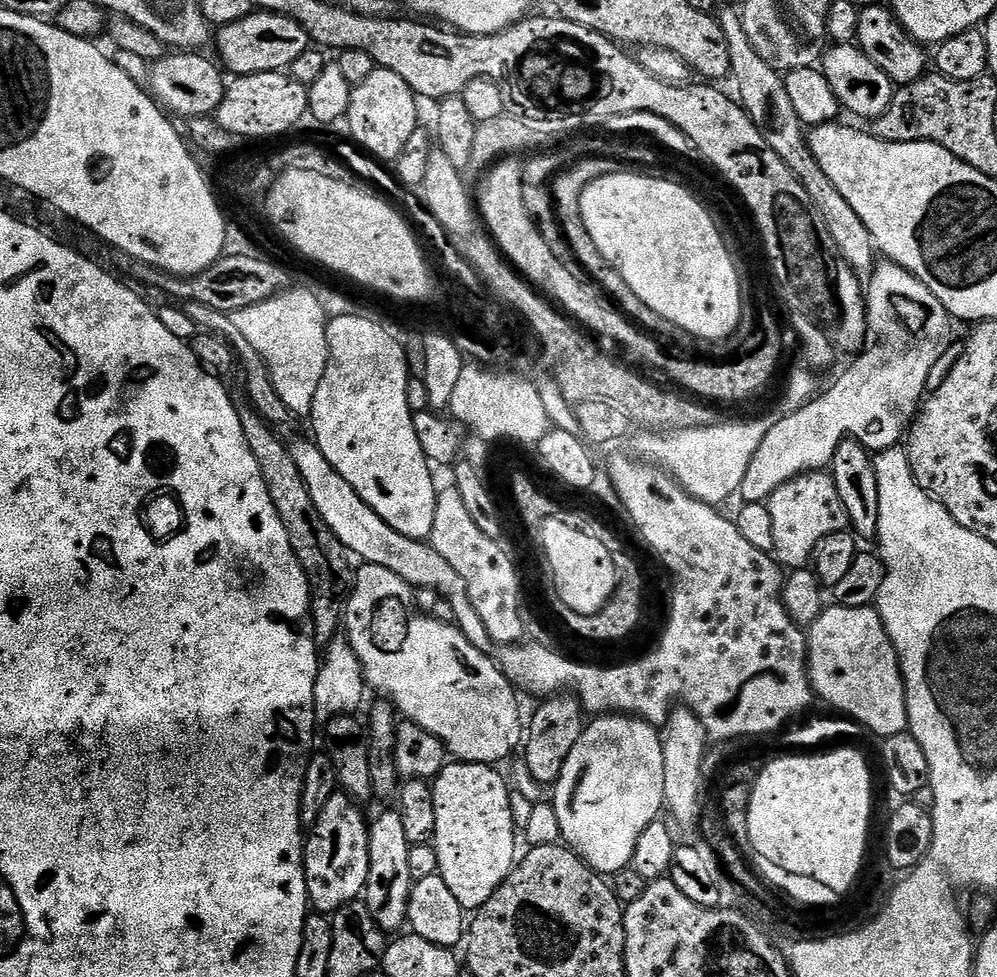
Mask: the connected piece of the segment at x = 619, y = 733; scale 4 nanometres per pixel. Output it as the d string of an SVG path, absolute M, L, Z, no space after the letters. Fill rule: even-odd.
M600 714L593 720L596 721L593 724L591 721L585 727L582 738L578 738L574 750L570 750L570 758L566 758L566 766L562 766L562 774L556 779L554 785L556 797L551 797L550 803L556 808L556 813L558 814L558 826L560 827L560 835L563 843L571 848L573 852L579 854L584 863L596 872L601 874L615 874L631 865L632 859L634 858L634 850L638 846L638 840L642 838L642 832L646 830L646 826L650 826L655 820L661 819L662 813L665 811L663 790L664 741L661 733L653 725L646 723L645 720L638 720L623 714Z

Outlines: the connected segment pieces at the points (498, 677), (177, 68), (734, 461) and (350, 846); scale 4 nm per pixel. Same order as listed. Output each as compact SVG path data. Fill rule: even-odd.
M361 563L355 569L354 583L352 585L352 594L348 597L348 611L344 613L343 627L346 629L348 643L352 645L354 654L358 654L360 664L364 667L364 679L369 685L372 684L380 691L381 697L387 698L394 705L397 713L404 720L412 720L418 726L422 726L422 730L430 730L439 738L448 749L449 753L457 761L467 762L470 764L490 764L495 765L496 760L504 760L512 751L519 749L522 744L522 720L520 724L520 704L516 701L518 697L517 689L513 688L511 682L504 676L504 671L500 669L500 665L495 659L487 656L482 650L478 650L478 646L474 646L466 638L466 634L462 634L462 630L457 628L455 623L444 620L435 620L432 616L412 616L408 617L408 607L412 604L412 596L414 589L410 587L405 580L398 578L398 574L386 570L386 566L374 566L373 564Z
M184 50L179 54L165 55L164 59L155 61L151 65L152 73L148 76L149 85L147 84L152 99L165 113L173 117L212 116L222 102L226 87L226 76L221 65L215 59L212 60L207 60L204 54Z
M740 420L737 424L717 422L707 428L691 428L681 432L644 434L636 444L639 459L664 469L685 488L695 500L713 506L735 497L742 478L750 466L762 438L766 438L770 424L764 420Z
M337 794L326 802L322 814L311 825L304 842L304 873L311 907L320 914L335 914L339 908L359 901L370 870L369 821L359 812L357 801Z

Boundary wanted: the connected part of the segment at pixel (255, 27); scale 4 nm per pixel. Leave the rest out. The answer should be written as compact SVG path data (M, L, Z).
M254 10L249 16L238 22L223 25L215 33L214 48L215 44L217 52L215 55L218 57L223 71L237 77L283 72L292 65L294 58L299 58L306 51L310 46L310 41L306 30L302 30L302 26L298 26L298 22L294 22L282 14Z

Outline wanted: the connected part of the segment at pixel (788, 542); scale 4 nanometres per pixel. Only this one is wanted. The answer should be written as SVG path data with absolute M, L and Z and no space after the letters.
M824 470L795 476L774 490L766 503L774 529L774 550L771 555L784 570L808 568L818 542L822 542L826 534L843 532L849 527L846 506L842 506L842 498L838 498L832 477Z

